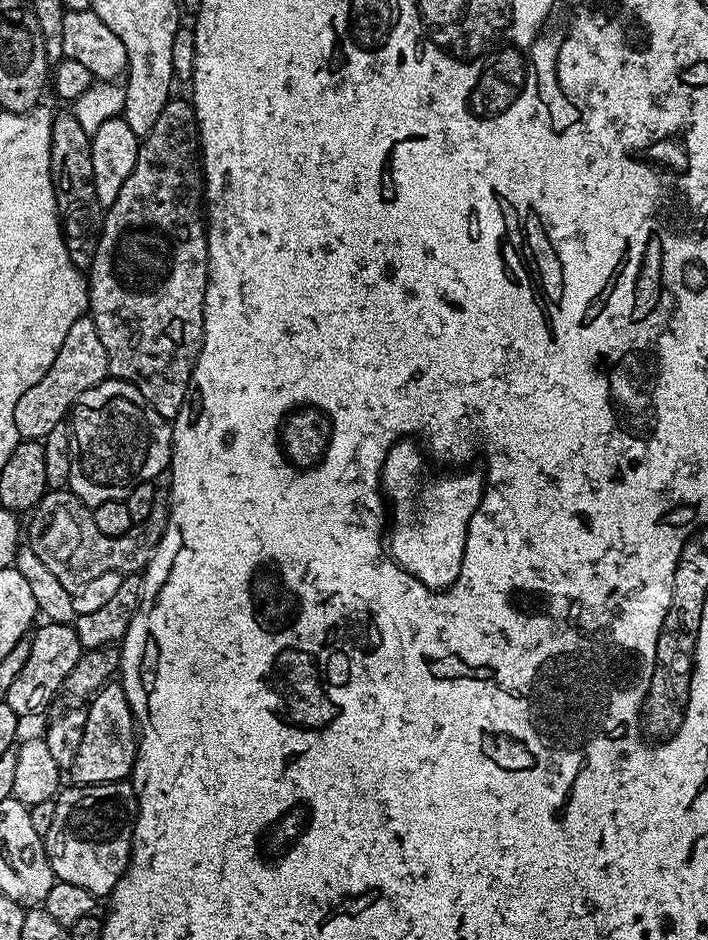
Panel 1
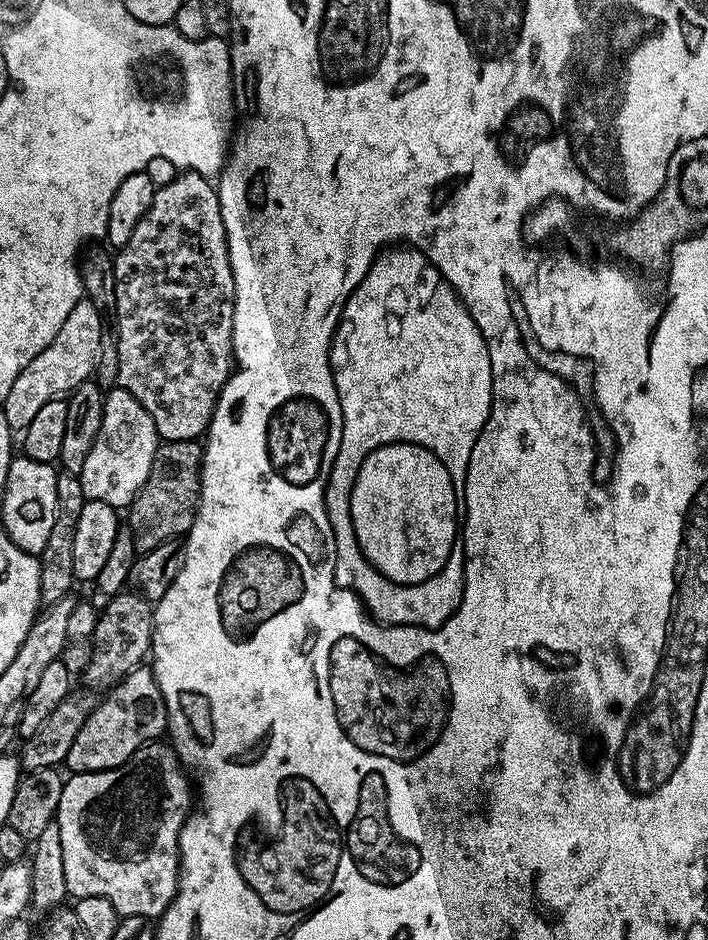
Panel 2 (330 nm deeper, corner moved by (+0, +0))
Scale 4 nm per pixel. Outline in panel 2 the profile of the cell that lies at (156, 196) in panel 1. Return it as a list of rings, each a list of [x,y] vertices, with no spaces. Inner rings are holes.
[[[187,170],[176,174],[169,184],[161,183],[154,194],[154,202],[150,202],[150,210],[134,226],[134,234],[130,234],[130,242],[126,242],[114,256],[114,278],[116,279],[116,310],[114,313],[114,330],[118,334],[118,378],[117,385],[125,388],[134,398],[138,398],[140,405],[154,418],[156,435],[161,441],[166,440],[195,440],[203,437],[208,431],[208,423],[212,420],[212,411],[216,409],[216,400],[224,389],[224,383],[234,371],[234,357],[232,355],[232,327],[234,326],[234,274],[230,266],[228,253],[228,239],[222,222],[220,209],[220,194],[214,187],[213,181],[197,172]]]

